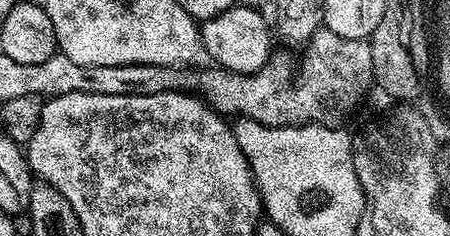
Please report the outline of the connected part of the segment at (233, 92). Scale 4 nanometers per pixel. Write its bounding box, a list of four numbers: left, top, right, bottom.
[180,27,373,123]

